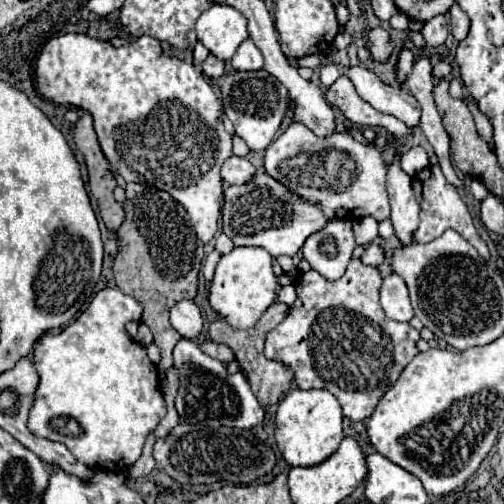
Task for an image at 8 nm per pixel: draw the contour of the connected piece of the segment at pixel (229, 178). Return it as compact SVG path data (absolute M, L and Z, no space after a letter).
M231 156L231 158L223 164L221 174L223 174L223 180L225 180L225 182L243 186L243 184L247 184L247 182L257 174L257 168L255 168L247 158Z

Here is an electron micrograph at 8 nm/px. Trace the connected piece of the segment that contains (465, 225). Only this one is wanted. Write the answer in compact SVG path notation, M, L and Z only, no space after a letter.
M427 166L427 168L423 168L421 172L417 172L415 180L421 184L421 202L419 202L419 204L421 204L421 224L419 224L419 228L417 228L417 232L415 232L415 242L431 242L433 238L441 236L447 228L453 228L453 230L457 230L467 242L471 242L471 246L475 246L483 258L489 258L489 248L487 248L487 244L479 238L475 226L473 226L473 218L471 218L471 214L469 214L465 202L463 202L461 196L457 194L455 186L451 186L451 184L445 180L441 168L439 168L439 166Z

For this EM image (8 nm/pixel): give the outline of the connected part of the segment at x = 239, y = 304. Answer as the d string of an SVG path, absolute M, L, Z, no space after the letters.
M233 248L221 256L209 286L209 306L233 328L245 330L257 324L261 314L275 302L277 278L273 274L271 254L263 248Z

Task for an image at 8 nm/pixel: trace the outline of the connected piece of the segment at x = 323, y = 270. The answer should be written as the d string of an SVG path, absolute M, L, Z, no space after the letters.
M333 218L305 240L301 252L313 270L327 280L339 280L345 274L355 246L351 220Z

